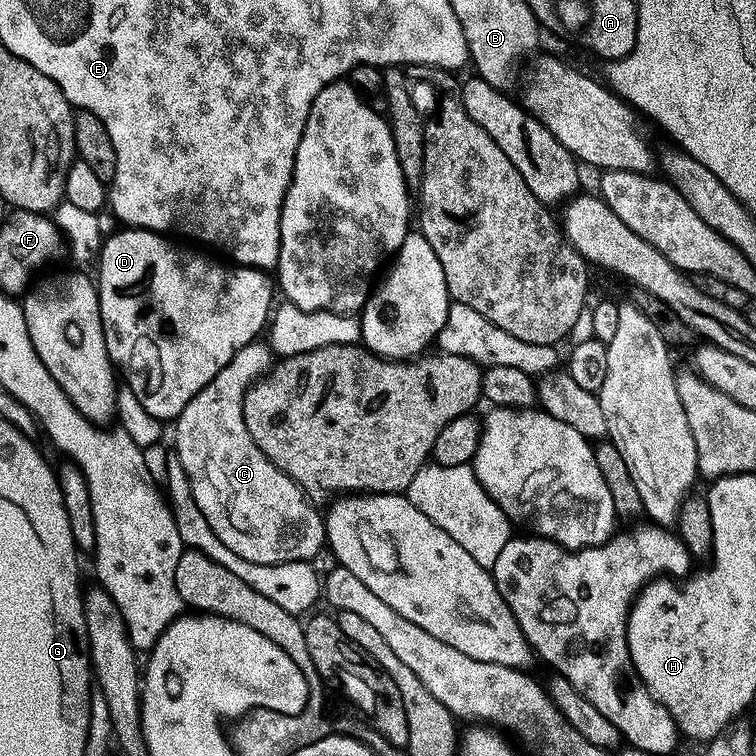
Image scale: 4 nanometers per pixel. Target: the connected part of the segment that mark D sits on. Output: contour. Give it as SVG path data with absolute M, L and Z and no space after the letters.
M127 226L119 229L112 237L105 239L100 246L98 265L100 264L100 276L98 275L98 291L100 293L100 313L102 314L102 326L104 327L104 337L106 338L106 350L110 354L113 365L118 369L123 383L142 402L142 407L146 414L150 414L161 422L175 421L176 417L182 414L182 410L187 406L204 387L211 382L242 350L247 344L253 343L260 331L265 331L270 320L272 308L272 288L274 292L274 280L267 271L258 268L245 268L242 264L225 262L223 259L211 260L208 256L203 256L200 252L187 252L184 248L179 248L176 244L171 244L167 235L150 232L146 228L130 228Z

